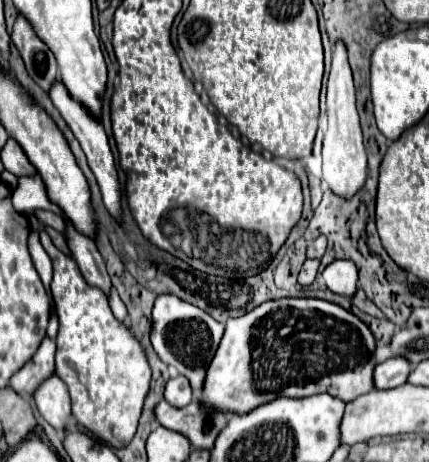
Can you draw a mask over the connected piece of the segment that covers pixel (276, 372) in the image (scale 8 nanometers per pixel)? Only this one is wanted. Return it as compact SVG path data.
M314 297L266 301L226 323L224 337L206 373L202 403L234 413L248 413L280 395L330 393L348 403L374 389L374 347L376 339L370 327L332 301Z

